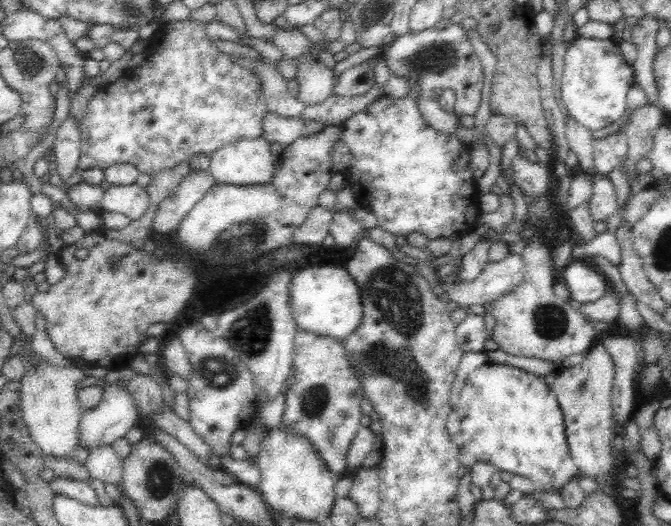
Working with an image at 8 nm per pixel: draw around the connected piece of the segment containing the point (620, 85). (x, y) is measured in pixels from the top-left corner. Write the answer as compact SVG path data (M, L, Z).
M576 36L567 46L561 76L561 99L569 116L592 132L624 115L626 94L635 84L632 65L624 61L614 38L598 40Z

